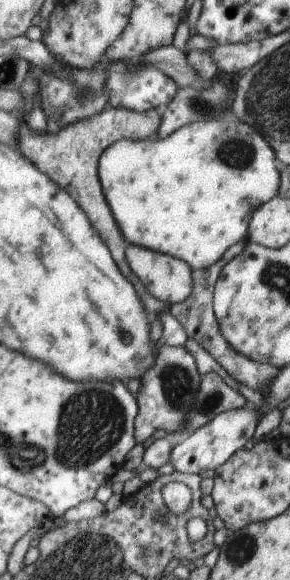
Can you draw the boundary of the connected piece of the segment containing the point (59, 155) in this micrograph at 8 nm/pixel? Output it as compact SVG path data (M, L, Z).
M122 107L104 108L102 112L99 112L98 115L94 115L92 118L79 120L74 124L61 128L56 135L48 132L38 134L30 130L25 124L20 124L20 126L19 148L24 152L24 156L32 156L32 160L36 160L36 164L40 164L40 168L44 168L44 174L48 178L52 178L70 196L76 196L78 206L84 210L84 214L88 216L90 224L96 228L96 234L110 248L116 266L120 268L124 278L134 286L138 298L144 304L146 314L154 314L154 312L158 314L160 311L169 311L170 305L166 305L154 298L138 282L138 277L132 274L132 270L128 268L126 258L124 258L124 250L127 250L128 247L126 246L127 239L123 236L123 231L119 228L119 223L106 202L98 174L100 155L112 143L120 139L141 141L144 138L148 138L148 136L152 136L160 128L160 114L158 114L158 110L152 109L146 112L136 112Z

